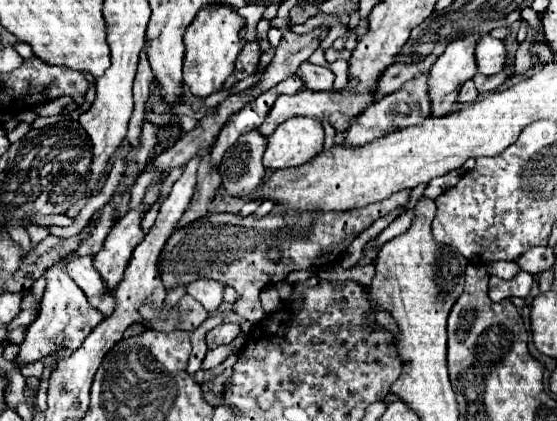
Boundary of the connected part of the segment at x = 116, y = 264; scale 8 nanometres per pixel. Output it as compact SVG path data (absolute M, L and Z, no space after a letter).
M139 209L127 211L117 221L117 225L111 227L103 243L103 249L93 255L93 265L101 275L101 279L105 281L107 291L113 291L121 283L123 271L133 255L133 249L143 239L141 217L143 217L143 211Z

